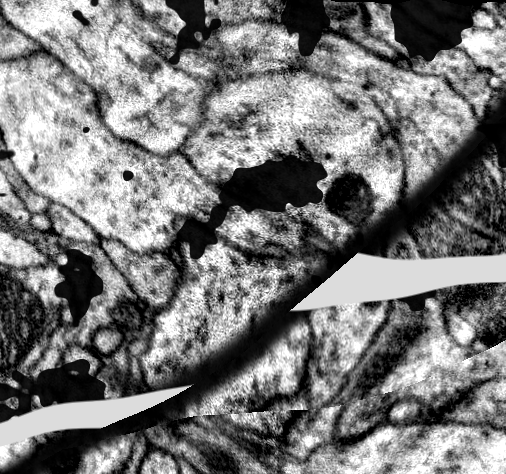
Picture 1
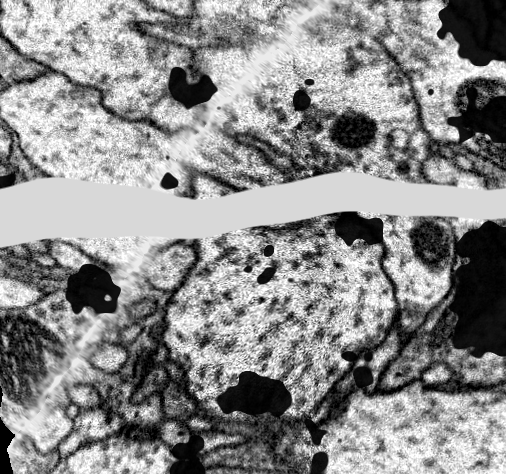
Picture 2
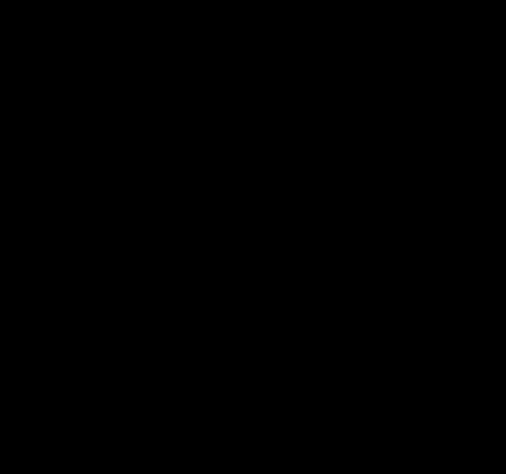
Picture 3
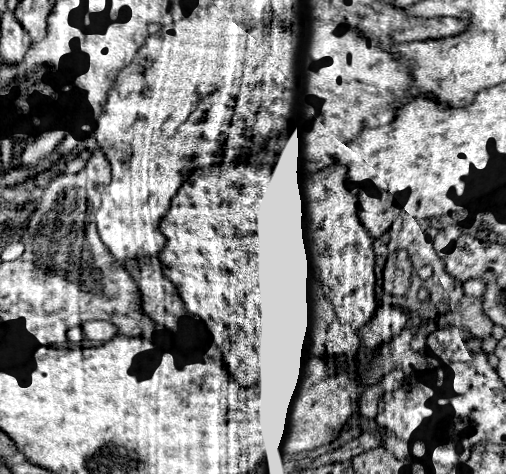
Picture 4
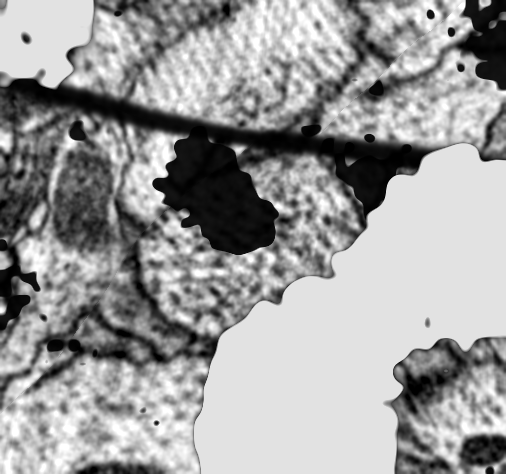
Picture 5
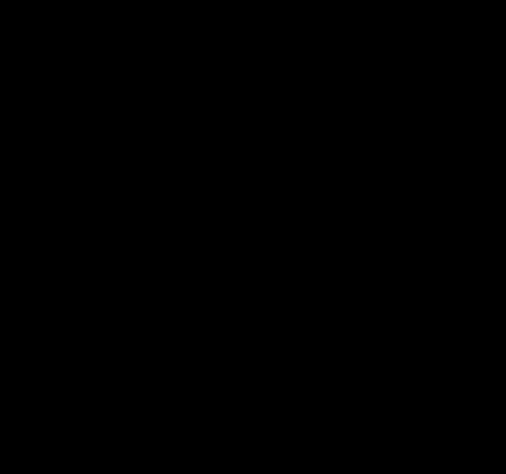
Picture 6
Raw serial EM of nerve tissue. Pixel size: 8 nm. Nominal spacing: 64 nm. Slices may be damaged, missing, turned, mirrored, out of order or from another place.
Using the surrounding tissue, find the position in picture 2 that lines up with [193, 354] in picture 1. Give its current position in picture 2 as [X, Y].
[215, 316]

